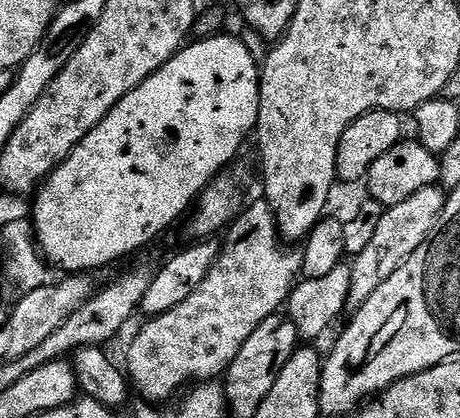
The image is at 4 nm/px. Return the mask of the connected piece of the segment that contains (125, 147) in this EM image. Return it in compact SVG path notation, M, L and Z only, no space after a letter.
M228 33L209 35L198 41L191 41L183 50L170 59L157 73L153 73L137 89L133 89L117 105L113 105L111 112L102 119L84 139L71 150L71 156L52 173L38 188L33 199L33 222L38 249L45 256L48 264L56 268L64 267L67 273L95 273L98 267L107 267L126 255L142 249L146 243L151 243L162 231L167 231L183 214L186 216L192 210L193 204L206 191L211 180L220 174L235 159L235 154L243 147L247 138L252 138L259 122L259 76L260 64L255 63L251 51L239 39L234 39Z

